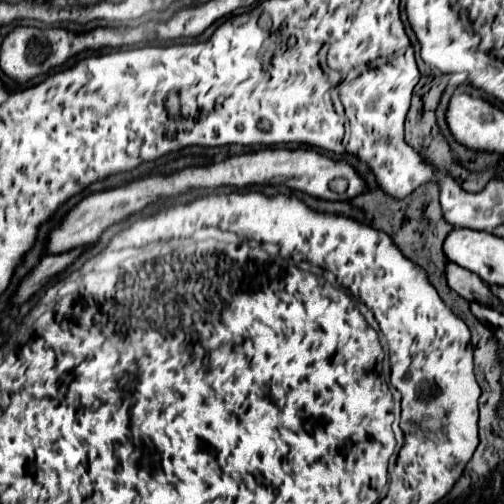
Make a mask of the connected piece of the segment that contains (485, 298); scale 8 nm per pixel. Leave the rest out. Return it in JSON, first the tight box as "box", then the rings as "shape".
{"box":[447,262,499,308],"shape":[[[447,262],[447,282],[449,282],[449,288],[459,296],[463,296],[465,300],[499,308],[499,302],[491,294],[489,286],[477,274],[457,266],[455,262]]]}

